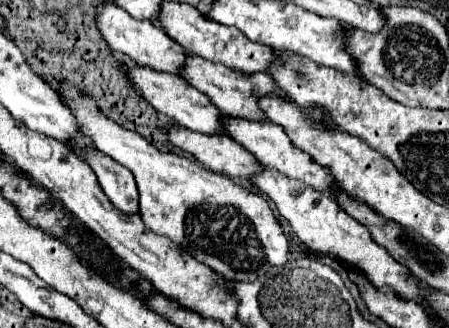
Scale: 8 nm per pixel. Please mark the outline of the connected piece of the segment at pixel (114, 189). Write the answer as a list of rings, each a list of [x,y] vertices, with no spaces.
[[[75,152],[75,154],[93,168],[103,192],[123,214],[139,214],[137,184],[133,182],[133,174],[125,166],[117,164],[113,158],[105,154],[101,156],[99,152]]]

